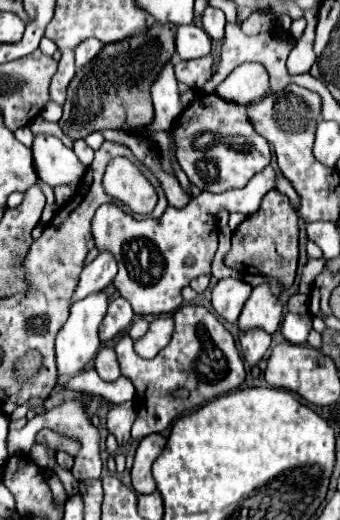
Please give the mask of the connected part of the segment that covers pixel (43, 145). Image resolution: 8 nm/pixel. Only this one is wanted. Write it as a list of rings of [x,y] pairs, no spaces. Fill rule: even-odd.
[[[38,135],[32,145],[32,155],[38,177],[50,187],[78,183],[86,173],[76,153],[56,137]]]

